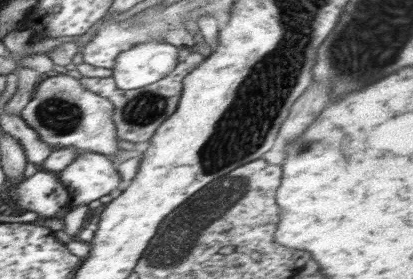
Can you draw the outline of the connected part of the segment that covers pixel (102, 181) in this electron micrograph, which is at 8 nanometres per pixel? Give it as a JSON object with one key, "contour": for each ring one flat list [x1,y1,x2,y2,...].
{"contour":[[83,151,60,171,58,180,67,186,71,207,76,207,113,192,121,182,121,175,109,156]]}

